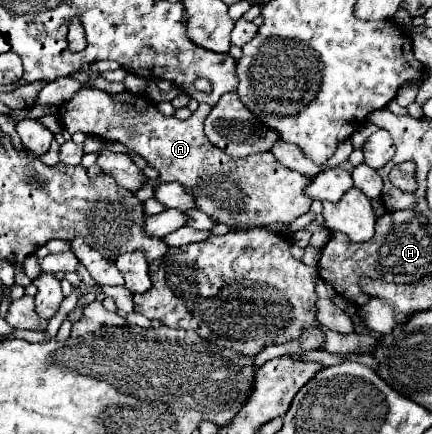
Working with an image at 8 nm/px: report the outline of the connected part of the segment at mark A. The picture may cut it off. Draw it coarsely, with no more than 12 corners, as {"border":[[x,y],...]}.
{"border":[[81,89],[69,133],[127,145],[235,231],[293,223],[311,179],[237,159],[147,95]]}

